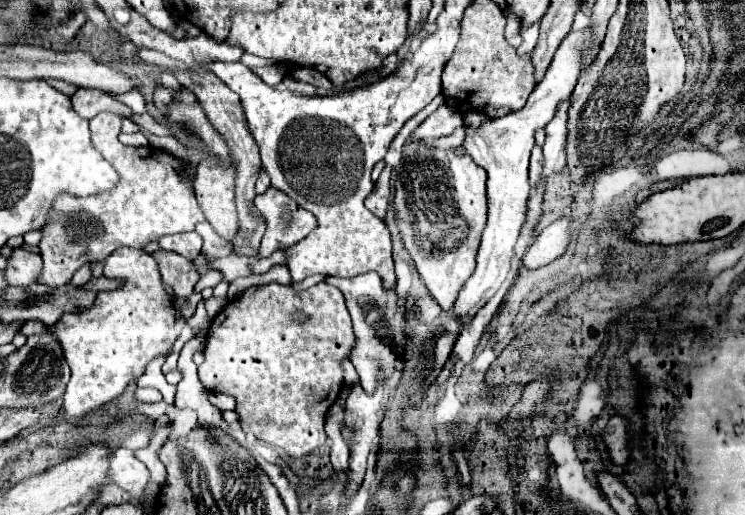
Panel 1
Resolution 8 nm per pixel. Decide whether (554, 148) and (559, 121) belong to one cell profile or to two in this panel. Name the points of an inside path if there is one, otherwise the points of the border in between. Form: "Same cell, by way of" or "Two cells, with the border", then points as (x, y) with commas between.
Same cell, by way of (557, 135)

